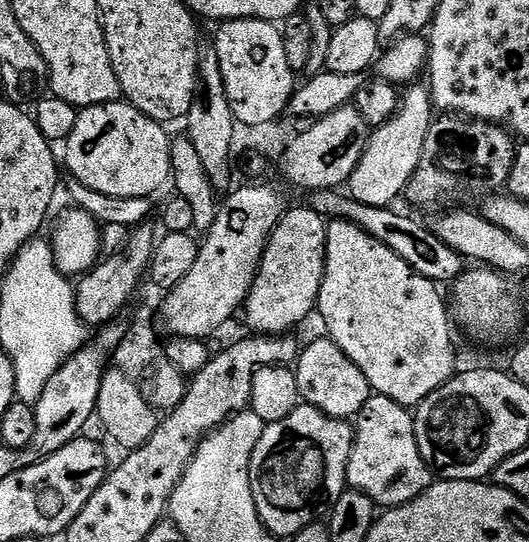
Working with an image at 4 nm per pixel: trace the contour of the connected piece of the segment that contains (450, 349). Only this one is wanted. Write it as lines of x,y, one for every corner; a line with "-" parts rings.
331,220
327,224
326,270
320,287
316,313
317,316
322,316
322,321
326,324
327,329
325,329
325,332
330,340
340,347
340,351
344,351
344,355
348,355
348,359
352,359
352,363
356,363
356,367
360,367
360,371
364,371
364,379
368,379
371,390
377,396
387,397
407,407
416,407
428,395
432,395
432,391
436,391
444,383
448,383
451,377
454,376
456,366
454,366
454,337
450,334
450,329
452,330
451,313
448,308
447,298
441,291
443,290
435,282
429,281
424,275
414,271
412,266
409,266
404,259
400,259
400,256
396,255
395,251
389,250
384,243
374,239
368,231
364,231
348,221

